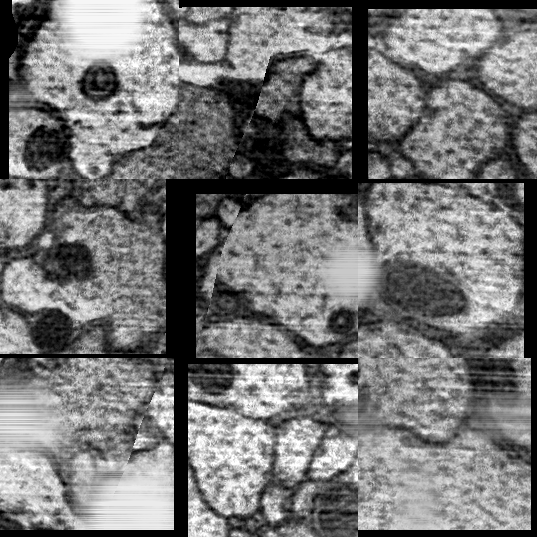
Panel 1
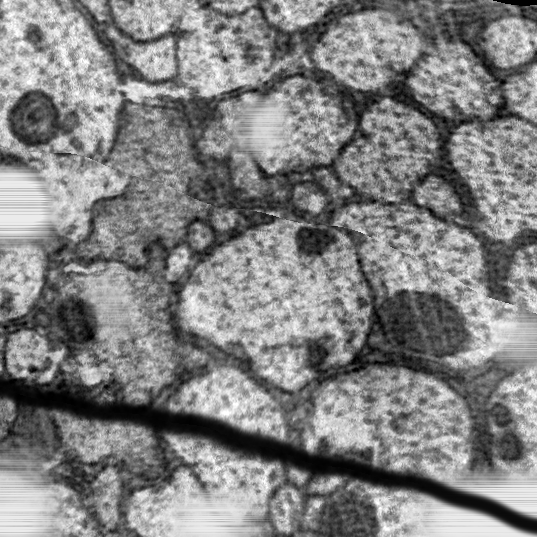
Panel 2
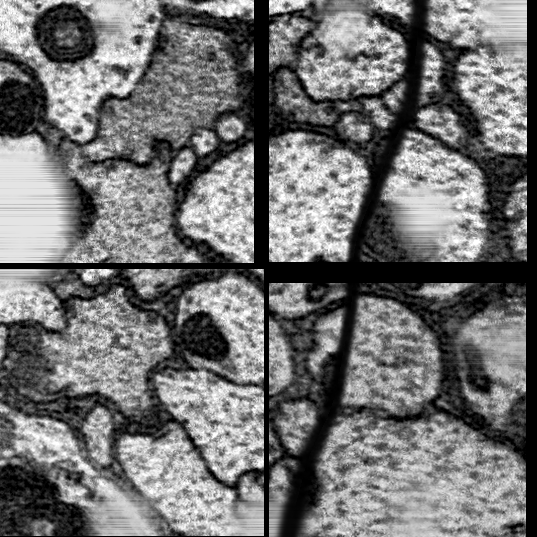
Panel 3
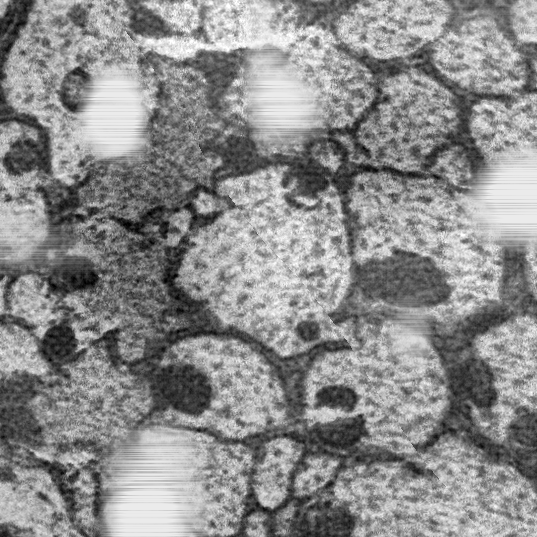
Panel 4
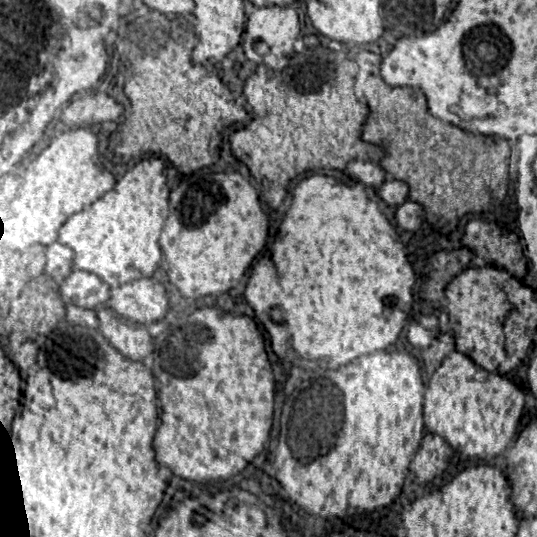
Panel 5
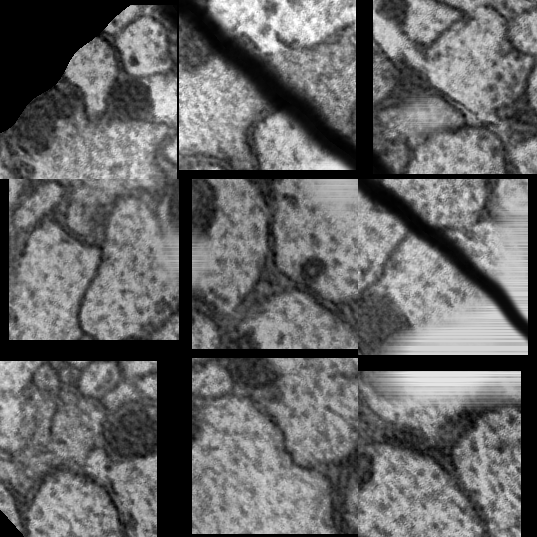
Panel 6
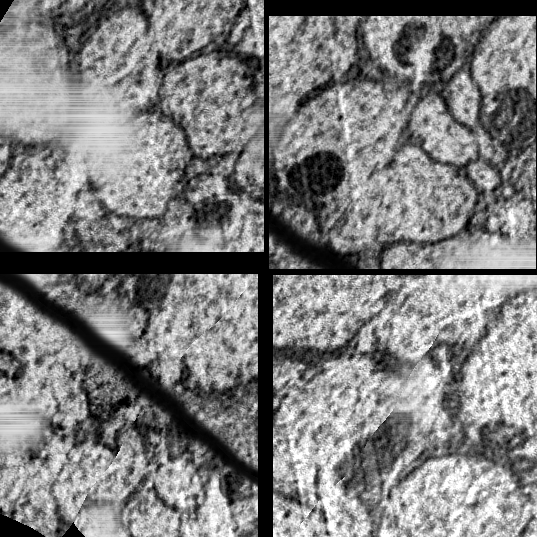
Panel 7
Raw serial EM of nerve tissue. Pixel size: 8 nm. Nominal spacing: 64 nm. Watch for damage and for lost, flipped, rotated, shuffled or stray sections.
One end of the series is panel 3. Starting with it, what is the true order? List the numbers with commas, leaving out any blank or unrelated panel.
3, 5, 2, 6, 1, 4, 7

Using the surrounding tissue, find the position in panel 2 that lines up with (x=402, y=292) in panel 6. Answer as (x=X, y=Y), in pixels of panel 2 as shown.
(x=400, y=283)

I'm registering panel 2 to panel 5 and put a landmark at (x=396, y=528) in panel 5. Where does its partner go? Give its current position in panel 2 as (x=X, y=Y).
(x=504, y=233)

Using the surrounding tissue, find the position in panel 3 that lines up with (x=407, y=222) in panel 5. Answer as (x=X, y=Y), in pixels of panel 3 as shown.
(x=237, y=134)

